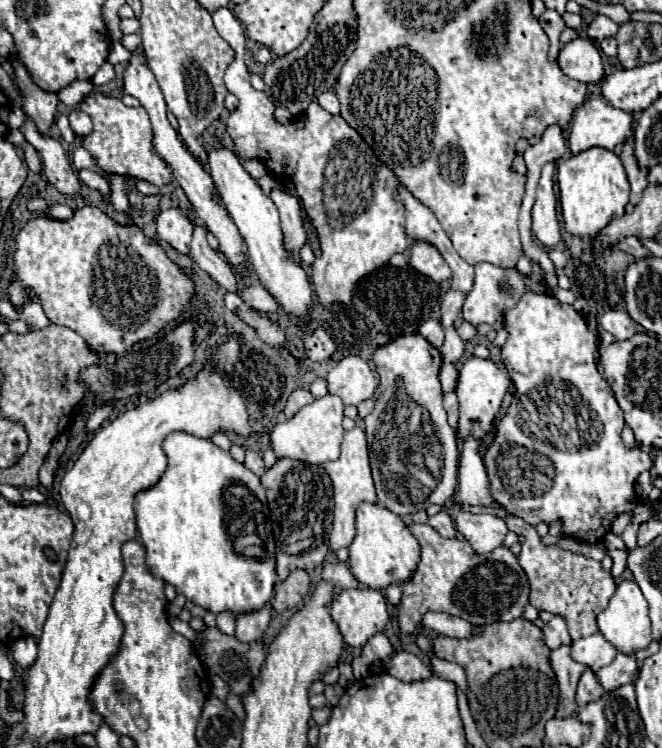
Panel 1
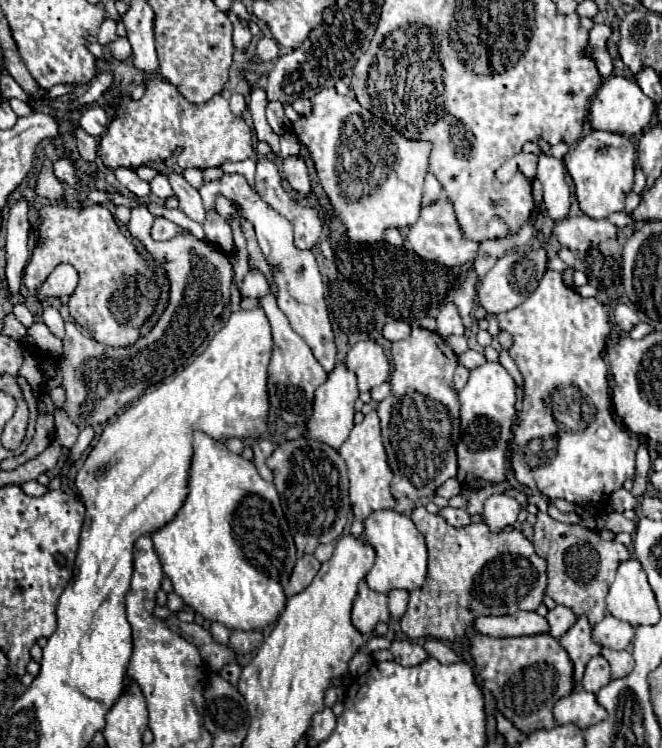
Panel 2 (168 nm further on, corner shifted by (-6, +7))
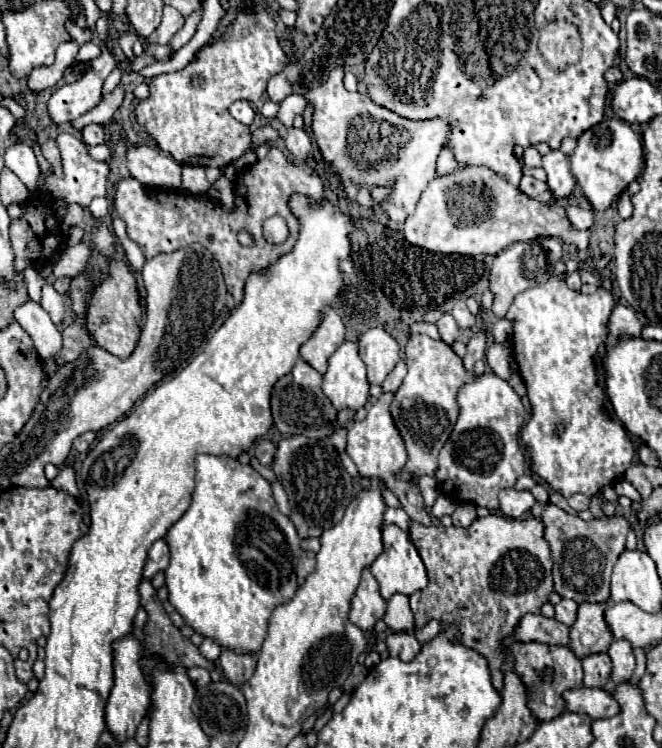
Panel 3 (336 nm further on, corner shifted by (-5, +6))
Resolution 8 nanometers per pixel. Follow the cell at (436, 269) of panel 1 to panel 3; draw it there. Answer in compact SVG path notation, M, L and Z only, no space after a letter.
M461 166L451 174L437 176L421 194L415 212L403 222L403 236L433 252L467 256L499 254L513 242L537 236L557 236L579 250L589 242L589 230L573 230L561 204L545 204L523 194L487 166Z

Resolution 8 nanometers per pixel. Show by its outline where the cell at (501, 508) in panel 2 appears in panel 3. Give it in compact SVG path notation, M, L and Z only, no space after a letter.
M505 488L499 494L501 512L509 518L521 518L525 512L531 510L535 504L535 498L529 490L517 490L517 488Z

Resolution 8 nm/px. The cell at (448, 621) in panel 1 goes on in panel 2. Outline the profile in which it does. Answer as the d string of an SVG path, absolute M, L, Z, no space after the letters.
M518 611L516 615L504 615L504 617L478 617L472 621L472 629L482 635L490 635L490 637L518 637L518 635L546 633L548 621L546 621L546 617L540 617L534 611Z

